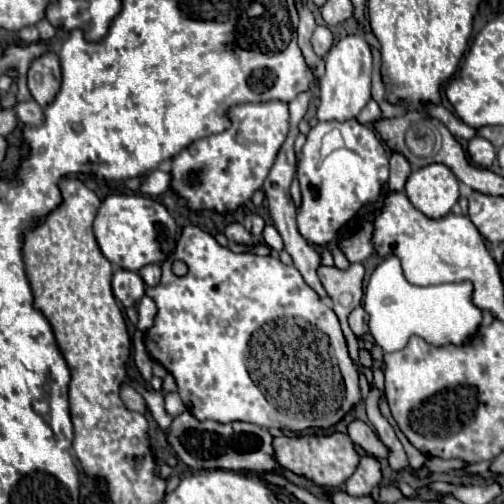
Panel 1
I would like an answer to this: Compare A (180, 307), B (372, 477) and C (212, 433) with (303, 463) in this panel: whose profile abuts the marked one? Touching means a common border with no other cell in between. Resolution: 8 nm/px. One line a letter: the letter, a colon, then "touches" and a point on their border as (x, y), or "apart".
A: touches (300, 432)
B: touches (353, 472)
C: touches (273, 454)

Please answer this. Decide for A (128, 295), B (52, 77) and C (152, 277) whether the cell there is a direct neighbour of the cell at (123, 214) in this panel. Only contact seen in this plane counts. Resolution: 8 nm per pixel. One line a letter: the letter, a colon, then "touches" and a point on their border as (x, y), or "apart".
A: touches (127, 268)
B: apart
C: touches (148, 264)

